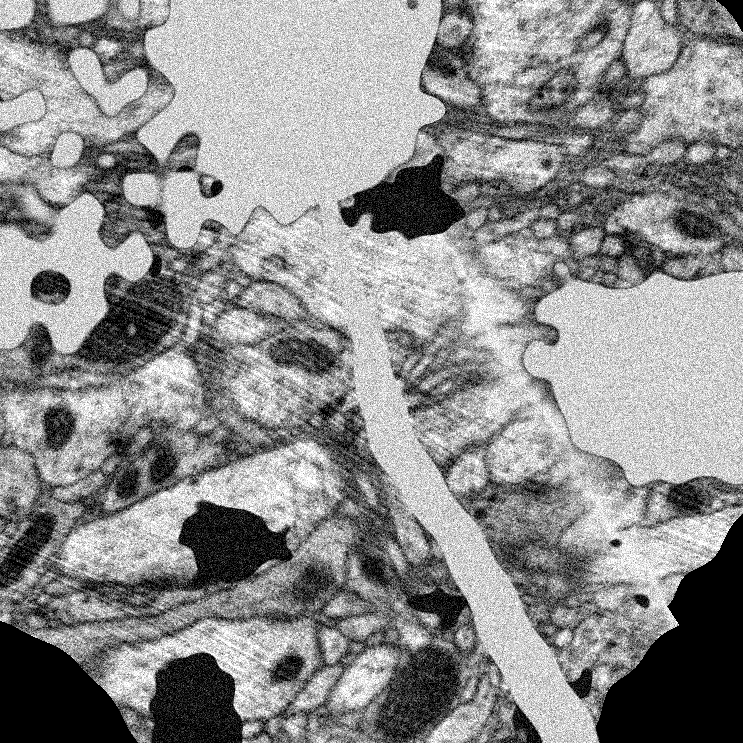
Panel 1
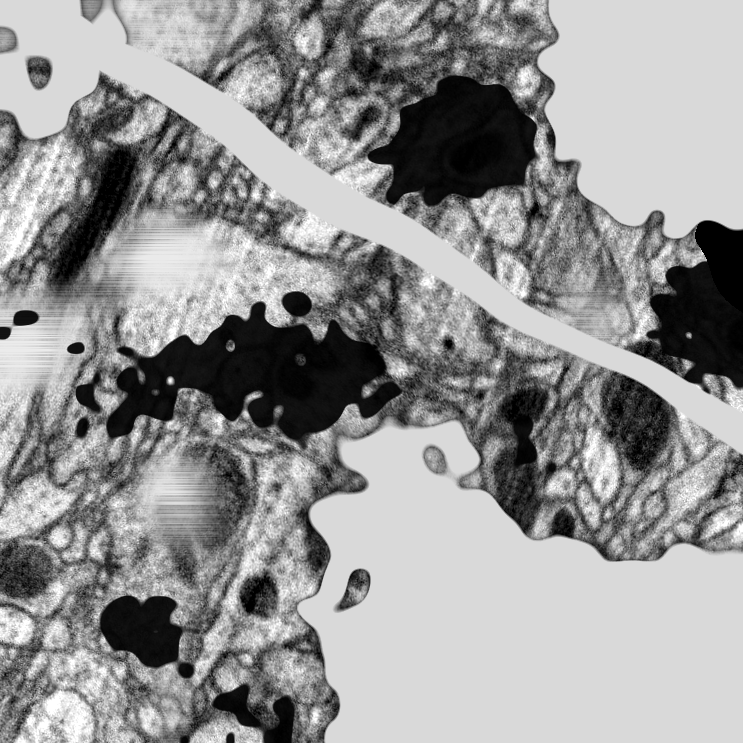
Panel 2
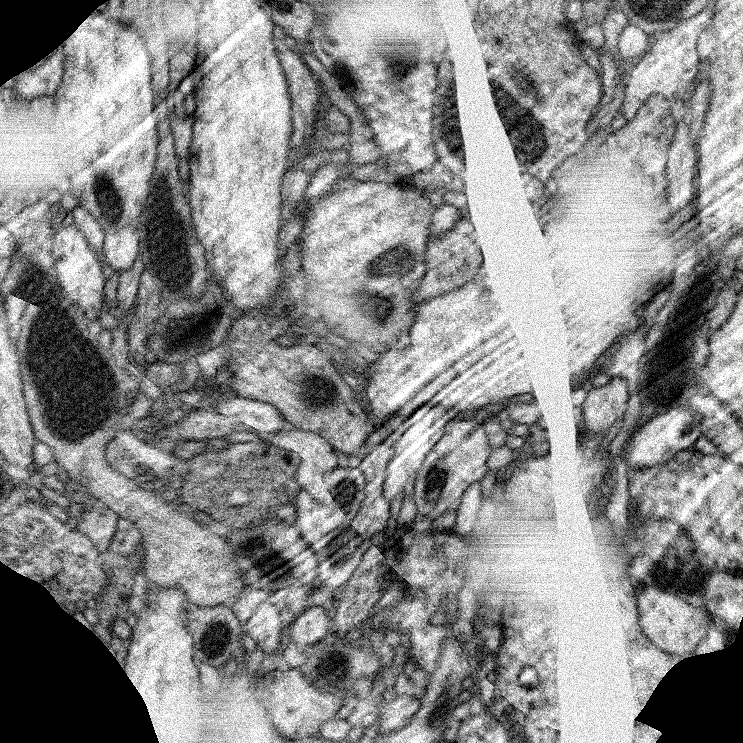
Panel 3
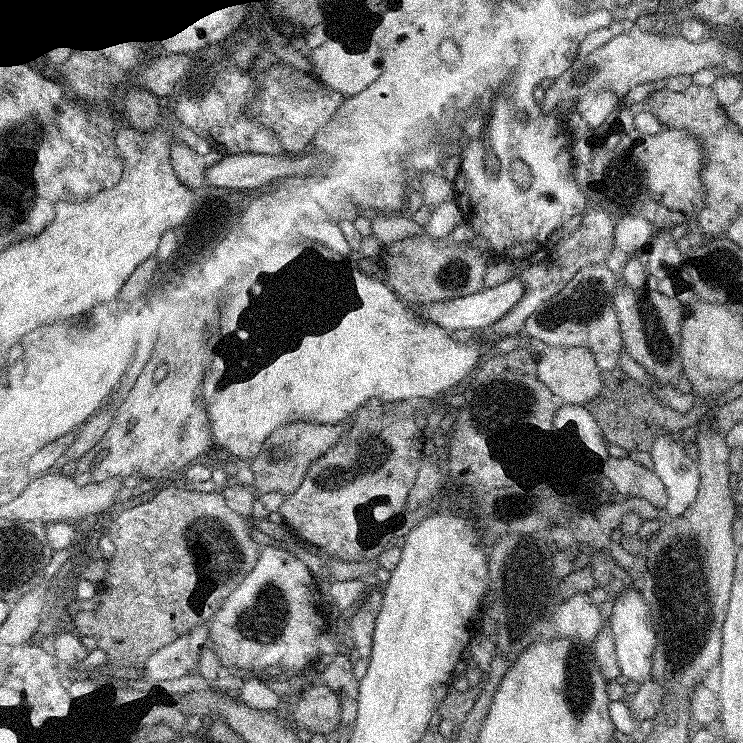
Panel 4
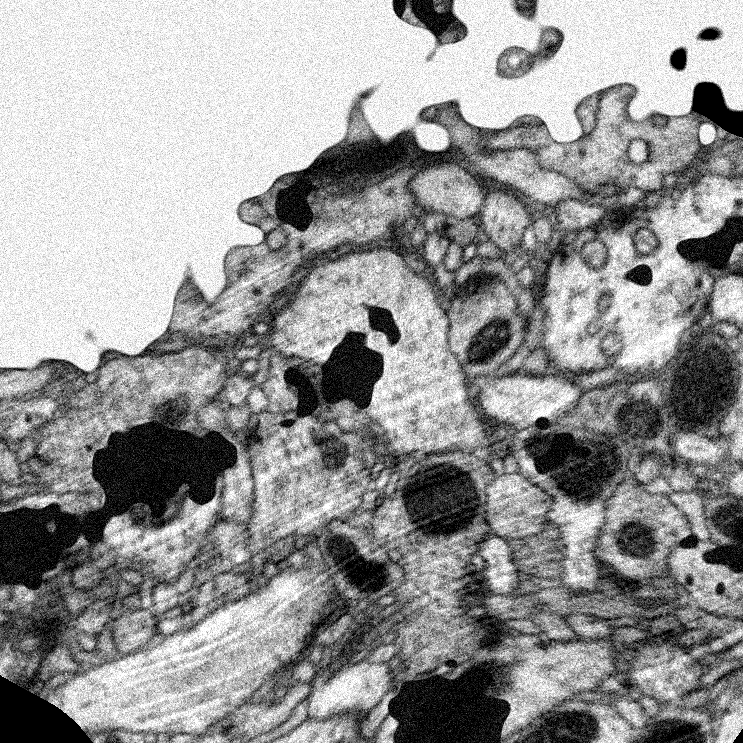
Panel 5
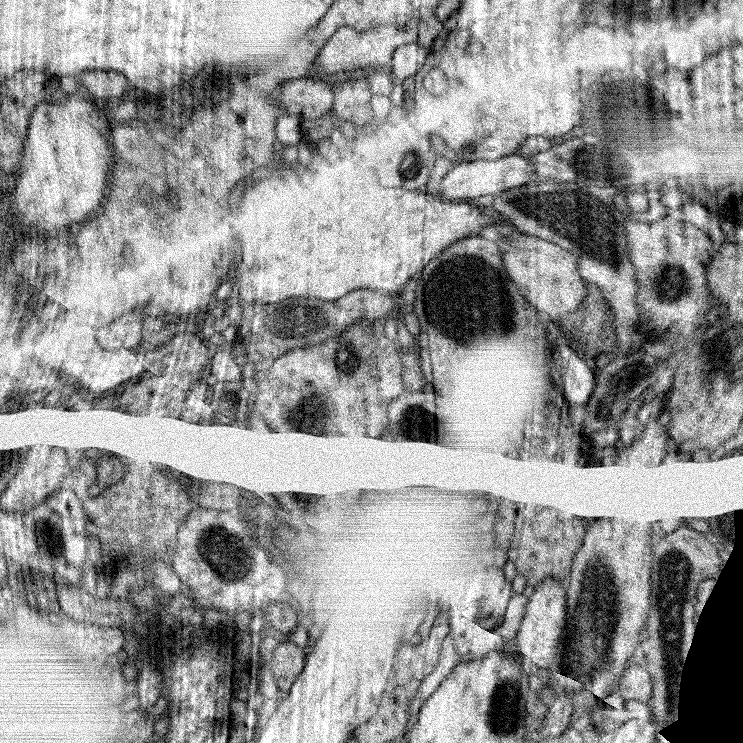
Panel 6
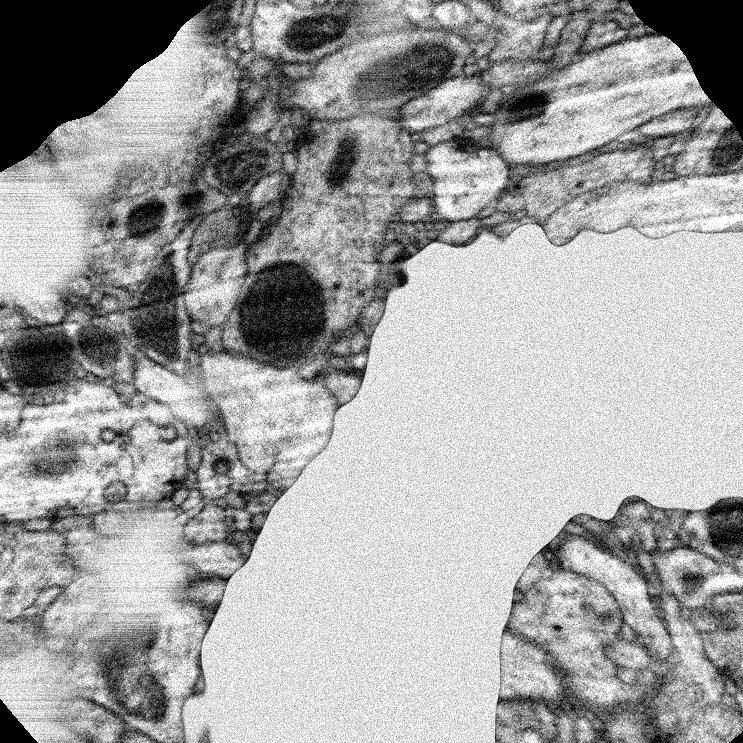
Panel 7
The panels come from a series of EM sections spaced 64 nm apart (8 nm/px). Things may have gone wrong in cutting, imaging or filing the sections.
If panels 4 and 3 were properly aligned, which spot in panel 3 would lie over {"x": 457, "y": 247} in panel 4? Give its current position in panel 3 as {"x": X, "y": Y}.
{"x": 449, "y": 497}

